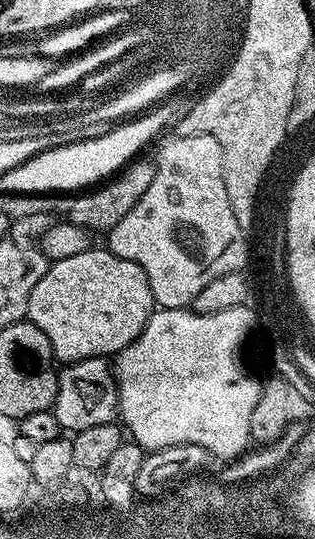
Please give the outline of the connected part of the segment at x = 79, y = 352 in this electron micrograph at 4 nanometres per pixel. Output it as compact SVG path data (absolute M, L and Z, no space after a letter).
M93 248L49 265L46 276L42 276L42 280L34 284L34 292L30 292L27 321L46 332L53 355L61 363L71 364L87 358L108 358L119 354L140 336L152 313L154 299L146 272L142 272L138 264L130 264L130 260L114 256L107 248Z

